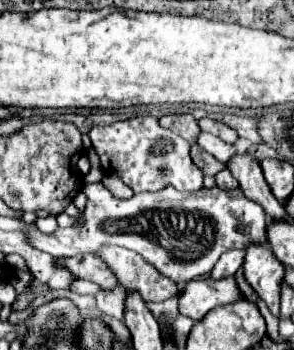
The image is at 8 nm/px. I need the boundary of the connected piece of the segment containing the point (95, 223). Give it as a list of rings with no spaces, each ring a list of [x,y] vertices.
[[[91,183],[85,185],[83,193],[87,195],[87,207],[79,227],[57,229],[53,235],[43,235],[33,227],[27,233],[29,243],[41,251],[49,251],[51,247],[53,257],[97,253],[105,245],[119,245],[137,251],[147,263],[155,265],[161,275],[175,283],[187,283],[195,277],[209,277],[209,271],[225,251],[247,249],[257,241],[267,241],[265,211],[245,199],[239,189],[223,191],[213,187],[181,193],[173,187],[165,187],[163,191],[139,193],[123,201],[115,199],[103,183]]]

